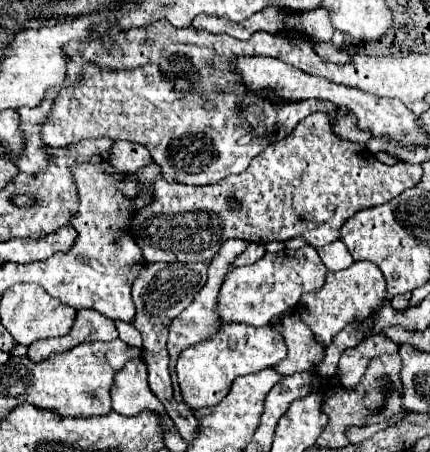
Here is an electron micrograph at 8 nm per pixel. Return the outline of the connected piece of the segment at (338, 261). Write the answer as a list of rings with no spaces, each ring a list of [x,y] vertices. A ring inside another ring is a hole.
[[[341,240],[327,244],[325,248],[319,248],[317,252],[321,260],[327,264],[327,270],[345,270],[349,268],[349,264],[353,264],[353,256],[349,254],[349,250],[345,248]]]

